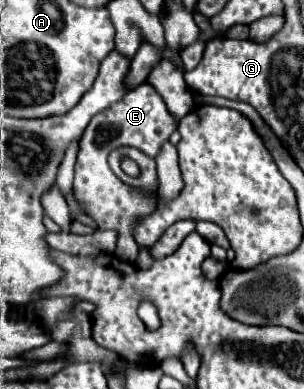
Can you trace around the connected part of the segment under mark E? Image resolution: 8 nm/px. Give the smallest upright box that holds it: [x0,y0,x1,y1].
[74,84,176,262]

